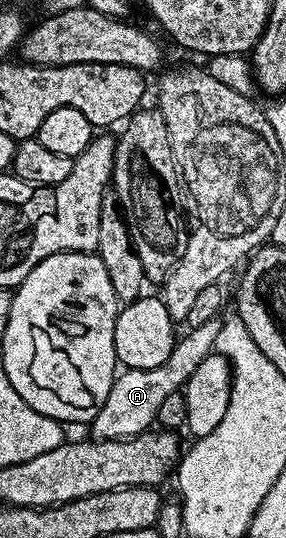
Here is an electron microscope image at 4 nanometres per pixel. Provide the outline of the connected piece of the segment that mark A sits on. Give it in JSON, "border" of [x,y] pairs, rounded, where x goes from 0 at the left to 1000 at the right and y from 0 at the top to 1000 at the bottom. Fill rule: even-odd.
{"border":[[[745,595],[685,612],[654,612],[647,619],[654,626],[629,625],[615,632],[591,667],[577,667],[563,682],[434,684],[388,714],[367,749],[311,784],[315,810],[353,820],[441,820],[448,812],[479,812],[493,805],[517,803],[545,788],[563,749],[598,729],[636,725],[675,697],[675,690],[689,690],[689,682],[703,682],[710,669],[755,654],[766,639],[759,626],[766,608],[769,599]]]}

